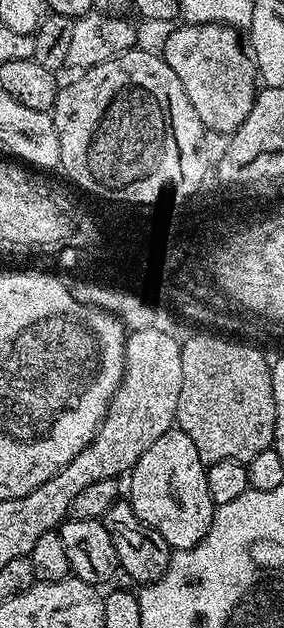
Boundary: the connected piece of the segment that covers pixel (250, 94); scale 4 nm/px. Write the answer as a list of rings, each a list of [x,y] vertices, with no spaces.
[[[217,23],[180,26],[163,41],[163,61],[169,63],[177,79],[181,79],[181,87],[185,87],[185,95],[189,95],[189,103],[193,103],[193,111],[197,111],[204,130],[211,132],[212,129],[222,135],[235,133],[237,127],[245,123],[257,92],[255,62],[244,42],[243,45],[239,42],[240,30]]]

